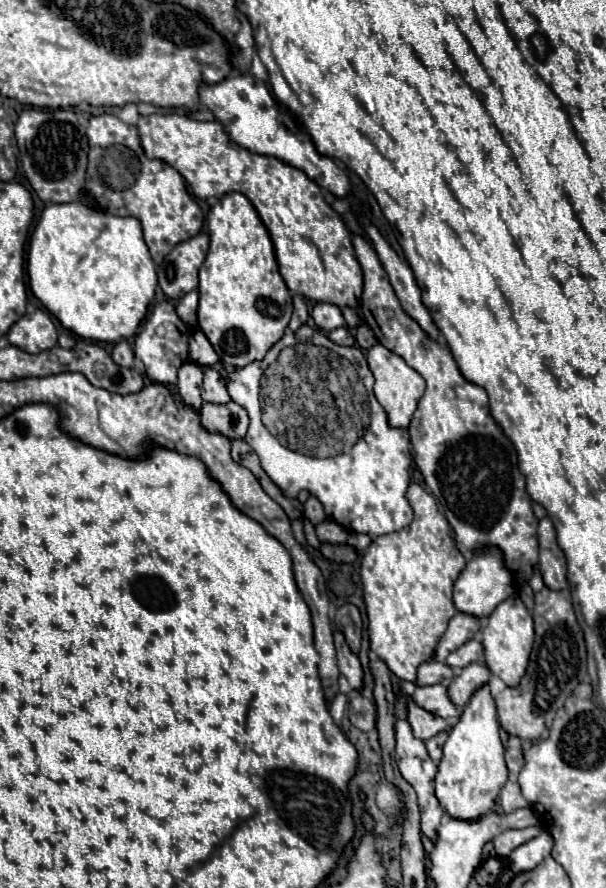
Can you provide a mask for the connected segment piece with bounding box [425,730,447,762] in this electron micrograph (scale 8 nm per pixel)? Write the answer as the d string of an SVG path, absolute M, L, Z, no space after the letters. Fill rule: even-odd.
M447 730L441 732L441 734L437 734L437 736L433 736L433 738L429 738L429 740L425 742L425 744L427 744L427 750L429 750L429 756L431 756L435 762L441 760L441 748L443 748L445 740L447 740Z

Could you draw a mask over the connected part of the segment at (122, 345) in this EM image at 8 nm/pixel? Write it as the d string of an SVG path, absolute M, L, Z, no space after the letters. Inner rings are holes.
M127 340L123 342L117 342L115 348L113 348L113 362L123 366L123 368L133 368L135 366L135 356L133 356L133 348L129 346Z

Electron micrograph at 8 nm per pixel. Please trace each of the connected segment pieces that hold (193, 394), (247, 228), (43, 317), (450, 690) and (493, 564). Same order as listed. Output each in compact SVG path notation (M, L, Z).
M185 362L185 366L181 366L179 370L179 394L183 398L183 402L195 410L201 408L203 400L201 400L201 380L203 380L203 370L201 366L193 364L193 362Z
M229 192L219 198L219 202L207 214L207 226L211 246L199 270L199 326L209 342L213 342L213 348L217 350L221 360L235 368L241 368L249 362L261 360L267 350L283 336L291 320L293 302L289 300L289 290L279 274L269 232L253 204L241 192Z
M38 309L15 322L7 334L9 342L29 354L49 350L57 344L57 330L48 312Z
M477 662L469 664L469 666L455 672L451 684L447 686L447 696L457 708L463 708L469 702L471 694L487 682L489 682L487 666L481 666Z
M485 548L481 552L475 552L453 586L453 602L457 612L469 614L475 618L489 616L497 608L497 604L507 600L511 594L513 594L513 578L505 568L501 552L497 548Z

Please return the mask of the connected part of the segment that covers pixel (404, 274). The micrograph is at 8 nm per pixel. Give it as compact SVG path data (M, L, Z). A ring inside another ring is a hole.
M367 226L367 236L371 238L379 258L381 258L381 264L385 266L387 274L389 274L389 280L391 280L391 286L403 306L403 310L427 332L427 336L431 340L437 340L439 338L439 330L437 326L433 324L427 308L423 306L421 302L421 290L413 278L413 272L411 268L395 254L395 250L385 242L385 238L379 234L377 228L373 226Z

